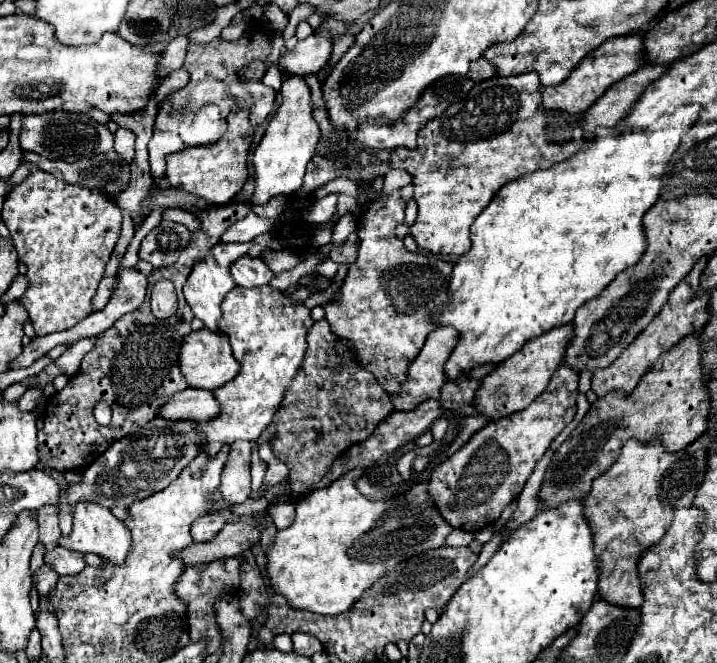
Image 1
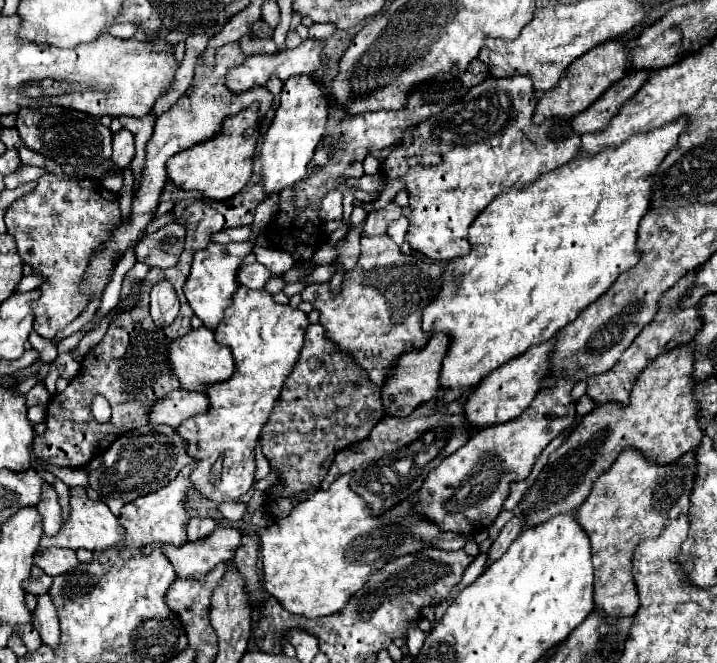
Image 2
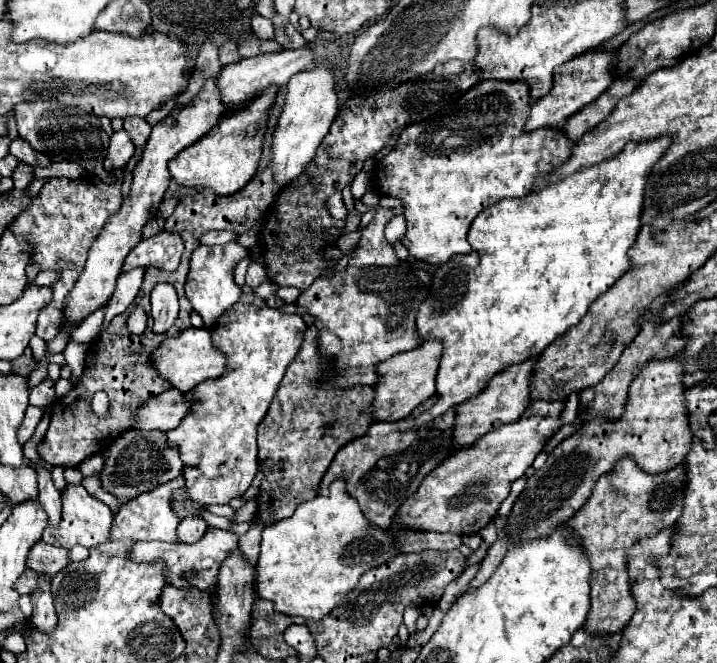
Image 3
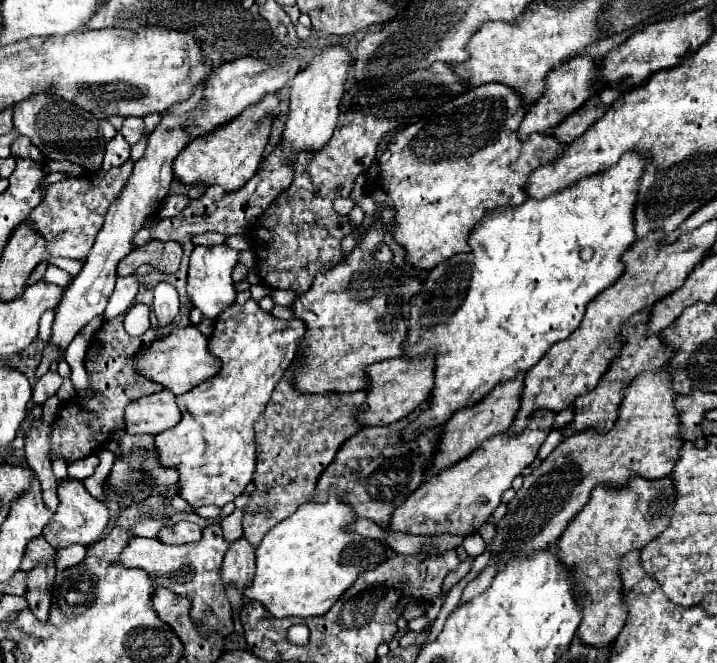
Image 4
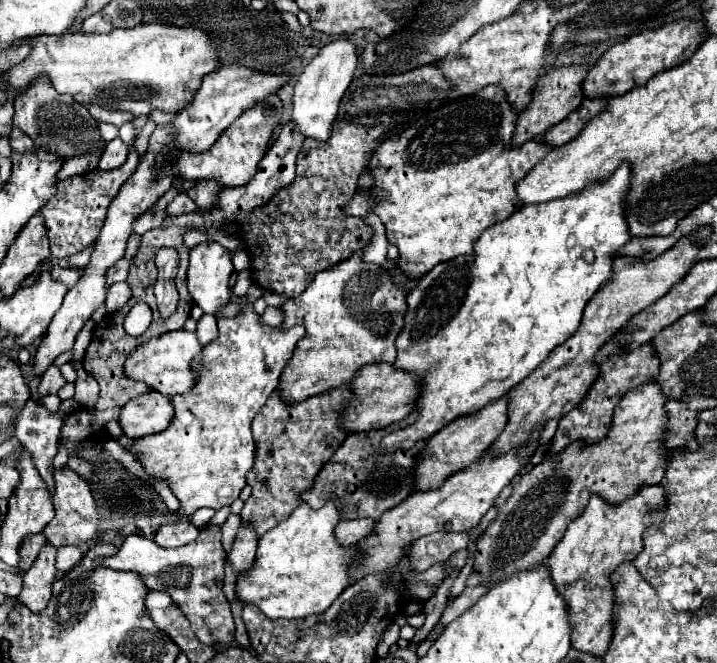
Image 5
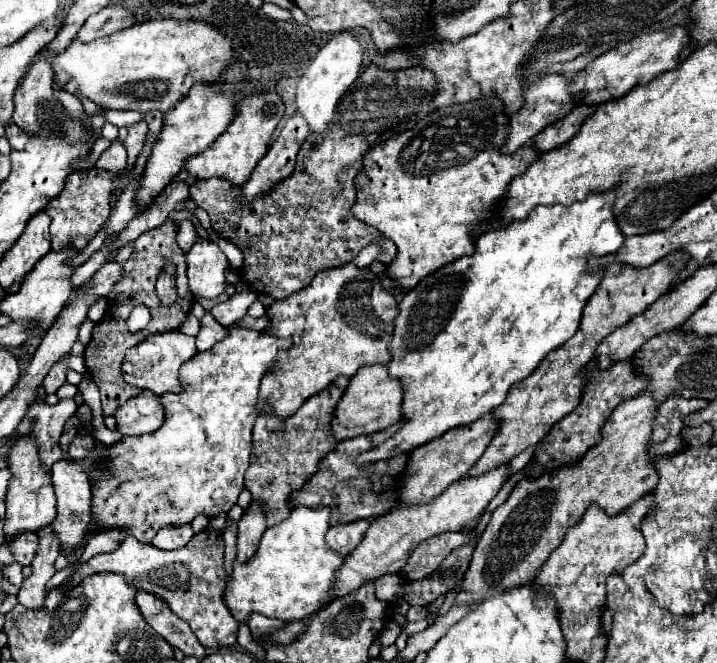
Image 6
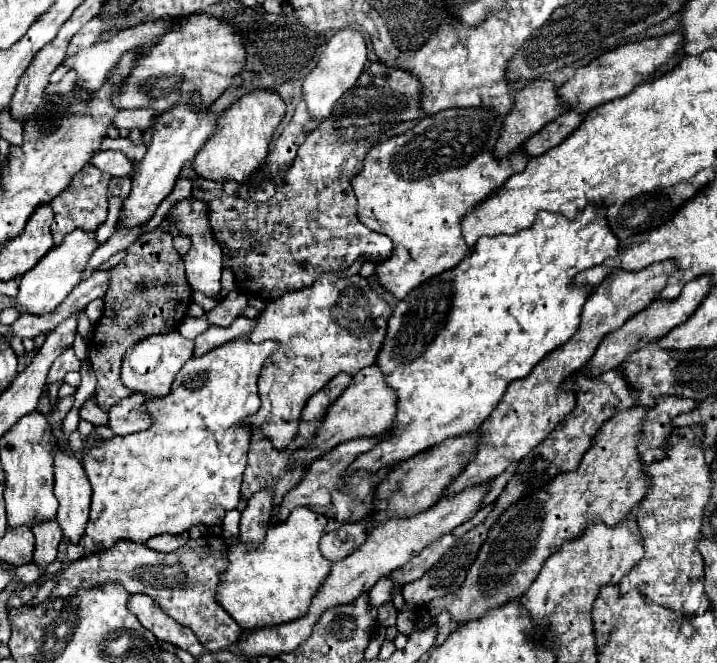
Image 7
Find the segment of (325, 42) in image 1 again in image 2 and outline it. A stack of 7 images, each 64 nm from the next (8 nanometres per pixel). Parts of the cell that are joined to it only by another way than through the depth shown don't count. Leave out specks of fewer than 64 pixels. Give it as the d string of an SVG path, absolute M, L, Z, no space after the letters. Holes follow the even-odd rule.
M304 40L298 48L294 50L284 50L280 54L256 54L244 60L244 64L232 68L228 72L228 88L232 92L244 92L246 88L254 86L264 86L270 76L278 76L280 80L288 80L290 76L300 76L300 74L314 74L320 68L322 62L322 50L324 44L320 40Z

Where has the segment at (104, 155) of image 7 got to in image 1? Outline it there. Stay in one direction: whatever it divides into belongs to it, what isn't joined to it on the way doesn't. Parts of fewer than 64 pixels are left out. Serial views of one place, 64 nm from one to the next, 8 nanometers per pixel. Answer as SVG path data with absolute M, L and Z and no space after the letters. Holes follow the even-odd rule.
M118 128L118 132L114 134L114 150L126 162L132 162L132 158L134 158L134 142L136 142L136 134L128 128Z

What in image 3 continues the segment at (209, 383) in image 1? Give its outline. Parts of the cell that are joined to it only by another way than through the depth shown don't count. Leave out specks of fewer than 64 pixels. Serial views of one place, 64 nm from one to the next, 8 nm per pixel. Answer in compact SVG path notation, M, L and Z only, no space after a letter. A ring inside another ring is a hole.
M188 328L186 332L182 332L182 336L164 340L162 348L158 348L158 352L154 352L154 366L158 368L158 372L162 372L162 376L166 376L166 380L170 380L174 384L174 388L178 388L180 392L190 392L204 380L224 376L226 374L226 356L212 346L210 330Z

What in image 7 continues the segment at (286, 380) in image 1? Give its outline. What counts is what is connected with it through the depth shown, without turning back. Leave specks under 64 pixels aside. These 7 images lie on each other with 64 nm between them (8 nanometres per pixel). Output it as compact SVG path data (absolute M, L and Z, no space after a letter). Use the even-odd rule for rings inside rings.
M240 336L236 340L230 340L222 346L216 346L212 348L210 352L206 352L204 356L194 356L190 358L178 372L178 376L174 378L174 392L170 392L168 396L164 398L152 398L150 404L146 404L150 408L150 412L154 412L154 428L148 428L146 432L138 432L138 434L130 434L130 436L114 436L112 440L106 440L106 442L98 442L92 450L88 450L84 454L84 470L86 470L86 476L92 484L92 508L90 508L90 520L88 520L88 526L86 526L86 532L82 536L82 540L78 544L70 544L70 540L62 540L60 542L60 548L58 548L58 560L62 562L74 562L86 554L90 554L96 546L104 546L104 548L110 548L116 540L136 540L140 544L145 544L149 538L158 534L178 534L178 532L186 532L190 530L192 526L196 524L206 524L206 526L214 526L214 524L220 524L224 514L228 510L234 510L238 506L238 500L240 500L240 486L242 486L242 474L244 474L244 468L246 468L246 454L248 454L248 444L250 444L250 426L242 424L242 420L246 416L252 416L254 412L258 412L260 408L260 398L258 398L258 376L260 376L260 370L266 362L266 358L276 352L280 348L280 342L276 340L264 340L260 344L254 344L252 340L248 340L248 336Z

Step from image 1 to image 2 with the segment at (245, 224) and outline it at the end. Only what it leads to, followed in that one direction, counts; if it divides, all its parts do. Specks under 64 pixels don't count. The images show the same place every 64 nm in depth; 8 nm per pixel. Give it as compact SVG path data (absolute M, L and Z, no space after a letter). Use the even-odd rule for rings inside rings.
M248 224L248 226L244 226L244 228L230 228L230 230L224 230L224 232L216 234L216 236L212 236L212 240L214 240L214 242L220 242L220 244L246 242L246 240L250 240L252 232L254 232L254 226Z

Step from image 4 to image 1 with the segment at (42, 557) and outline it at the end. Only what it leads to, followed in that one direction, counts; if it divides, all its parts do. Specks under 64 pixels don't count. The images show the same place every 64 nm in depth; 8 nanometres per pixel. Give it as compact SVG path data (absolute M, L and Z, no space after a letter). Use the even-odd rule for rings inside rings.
M58 546L54 552L50 552L50 556L44 556L44 562L50 564L56 572L66 574L66 576L76 576L88 566L82 552L72 552L62 546Z

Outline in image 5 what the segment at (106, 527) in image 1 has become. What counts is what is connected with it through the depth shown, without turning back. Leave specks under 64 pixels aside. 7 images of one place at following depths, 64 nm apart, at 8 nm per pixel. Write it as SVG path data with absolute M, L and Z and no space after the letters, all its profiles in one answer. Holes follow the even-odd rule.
M64 466L62 470L56 470L54 482L56 482L56 492L54 492L54 510L56 510L56 516L54 516L52 522L46 524L46 528L42 532L46 536L46 540L48 540L48 544L52 544L54 548L70 546L70 544L84 546L86 542L98 538L102 516L100 516L100 510L96 506L96 500L92 498L88 482L82 480L68 466Z

